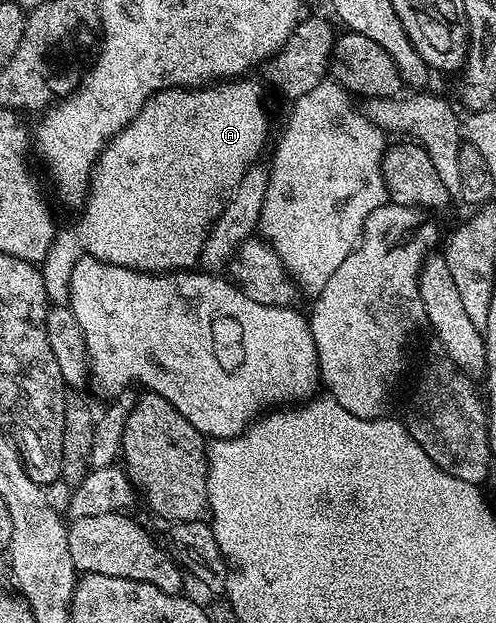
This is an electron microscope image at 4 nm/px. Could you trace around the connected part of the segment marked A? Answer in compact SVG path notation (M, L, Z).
M223 81L198 89L168 87L157 92L135 120L111 138L95 162L89 194L81 207L79 247L84 256L144 273L174 273L198 264L202 245L224 200L262 156L259 154L267 143L267 115L259 91L243 82L247 81Z

